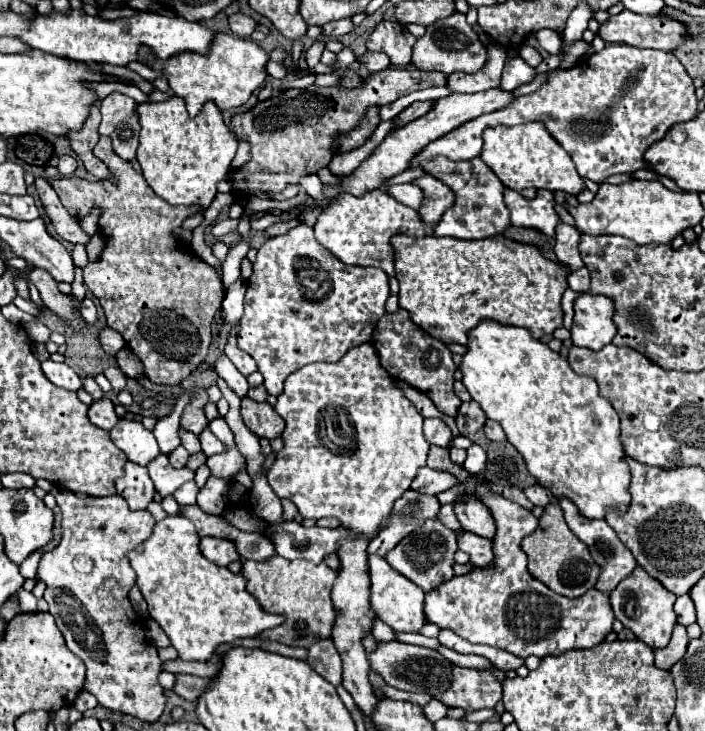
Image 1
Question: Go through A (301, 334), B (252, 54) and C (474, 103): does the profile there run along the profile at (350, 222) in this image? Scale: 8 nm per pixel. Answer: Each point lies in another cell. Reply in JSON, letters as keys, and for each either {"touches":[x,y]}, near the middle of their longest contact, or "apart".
{"A":{"touches":[342,259]},"B":"apart","C":{"touches":[353,194]}}

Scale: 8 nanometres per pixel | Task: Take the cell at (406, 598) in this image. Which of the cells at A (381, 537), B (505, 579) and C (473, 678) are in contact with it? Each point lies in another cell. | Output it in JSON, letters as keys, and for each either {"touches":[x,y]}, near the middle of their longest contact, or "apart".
{"A":{"touches":[376,555]},"B":{"touches":[424,608]},"C":"apart"}

